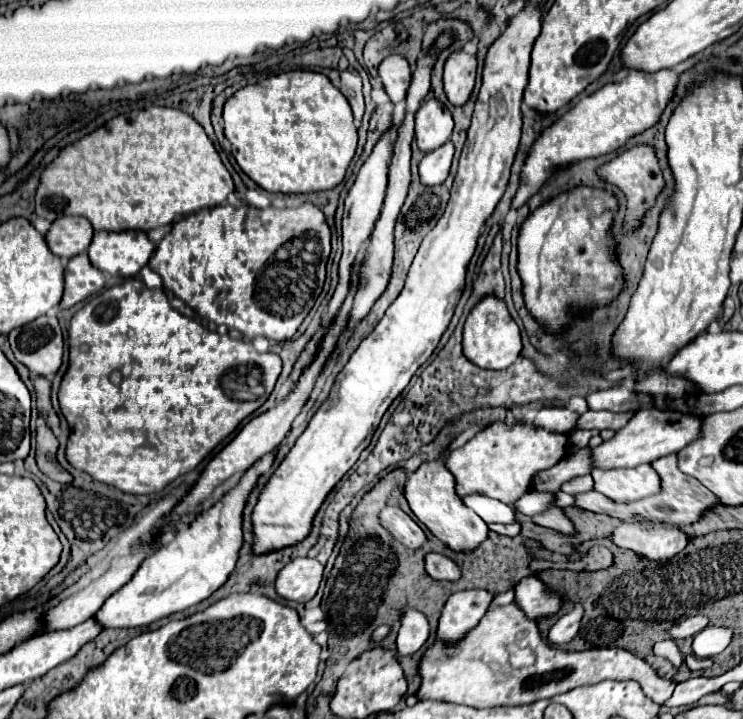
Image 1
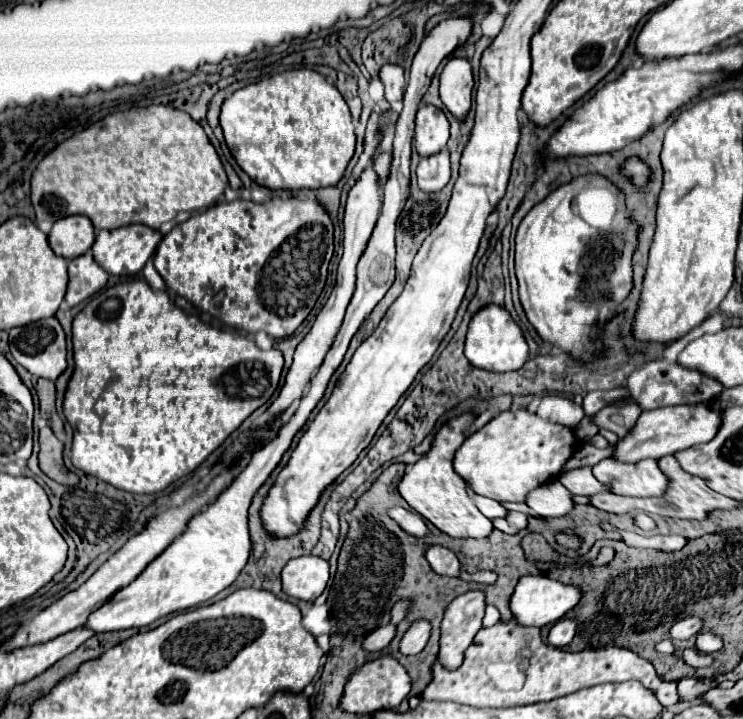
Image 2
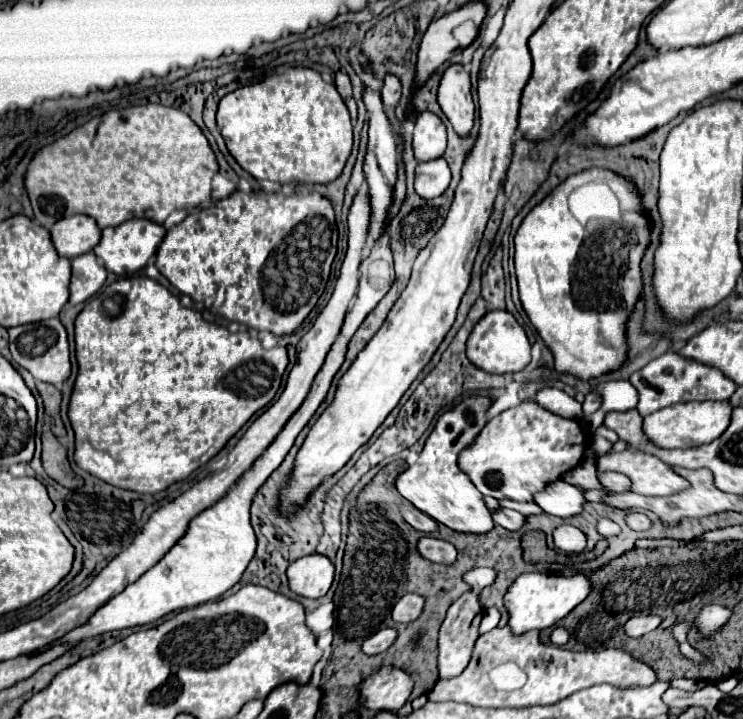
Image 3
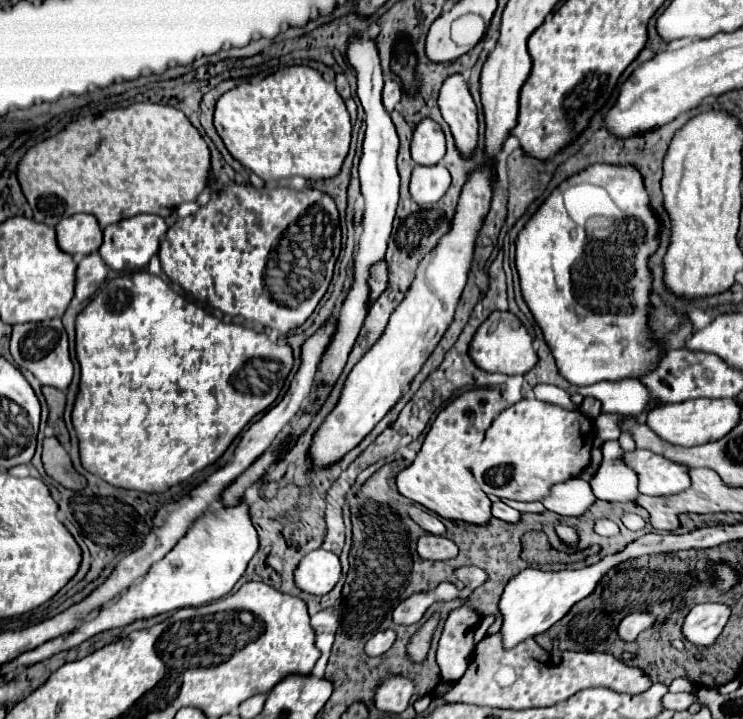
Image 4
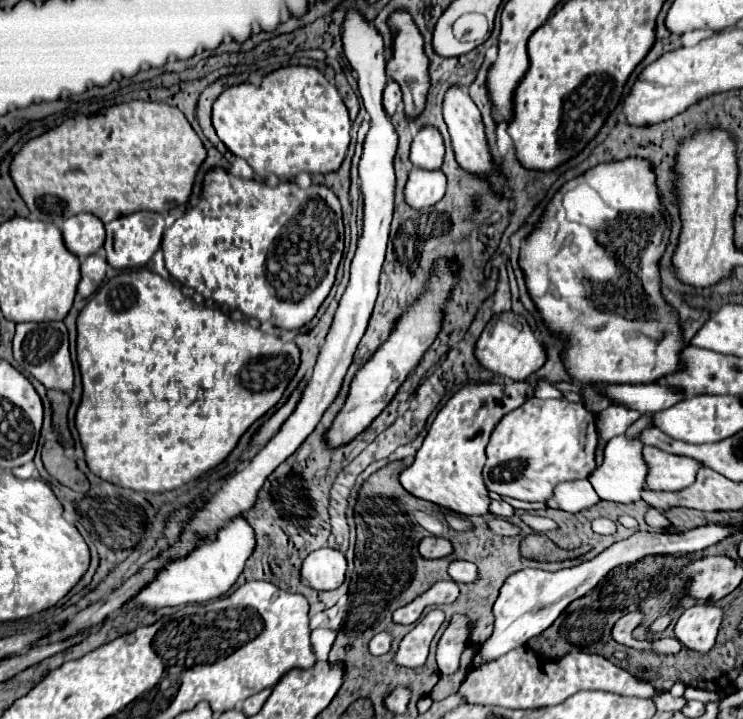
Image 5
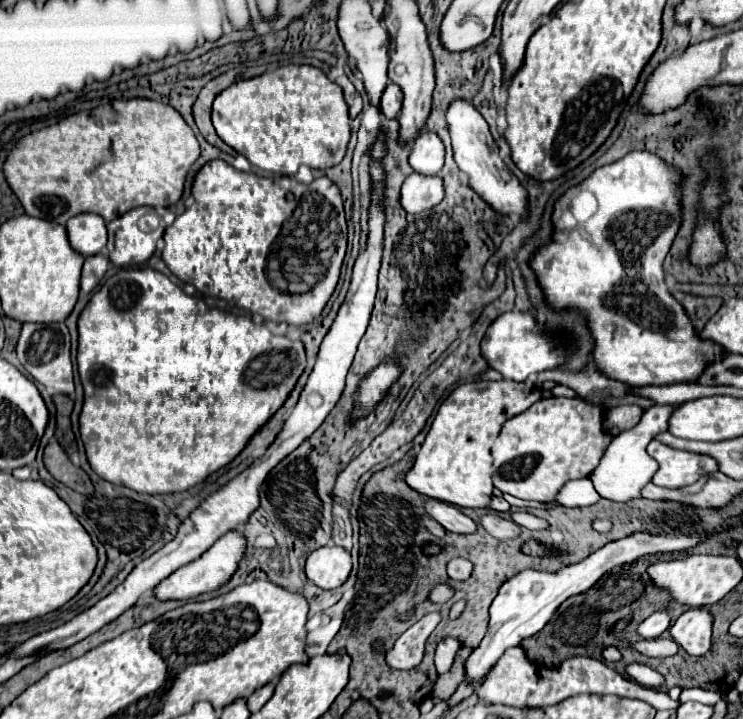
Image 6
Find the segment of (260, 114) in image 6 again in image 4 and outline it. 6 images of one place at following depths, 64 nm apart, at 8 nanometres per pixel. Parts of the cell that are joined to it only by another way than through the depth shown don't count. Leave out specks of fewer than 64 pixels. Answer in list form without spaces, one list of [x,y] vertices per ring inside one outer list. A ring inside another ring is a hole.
[[[285,66],[260,84],[228,90],[216,102],[214,126],[228,152],[264,182],[304,176],[308,180],[336,176],[350,146],[350,116],[336,86],[308,66]]]

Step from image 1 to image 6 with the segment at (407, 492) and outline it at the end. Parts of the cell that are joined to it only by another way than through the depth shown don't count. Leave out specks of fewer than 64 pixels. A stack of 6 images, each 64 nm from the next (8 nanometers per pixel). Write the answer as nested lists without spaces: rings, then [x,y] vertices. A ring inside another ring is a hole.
[[[532,378],[524,380],[524,382],[514,382],[514,380],[498,380],[498,382],[488,382],[488,380],[476,380],[476,382],[466,382],[456,386],[448,398],[442,402],[442,406],[438,408],[438,414],[430,426],[430,432],[426,434],[426,440],[420,448],[420,452],[416,454],[416,462],[412,466],[412,470],[406,474],[406,482],[410,488],[414,488],[416,492],[448,502],[448,504],[456,504],[462,508],[486,508],[490,506],[490,498],[492,498],[492,446],[500,436],[500,428],[504,426],[504,422],[508,422],[512,416],[518,416],[520,412],[524,412],[526,408],[530,408],[534,402],[542,400],[542,388],[538,382],[534,382]]]

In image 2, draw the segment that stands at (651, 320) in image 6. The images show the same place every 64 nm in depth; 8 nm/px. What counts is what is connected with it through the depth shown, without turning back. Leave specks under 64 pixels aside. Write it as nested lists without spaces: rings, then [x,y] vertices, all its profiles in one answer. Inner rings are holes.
[[[600,174],[574,178],[550,192],[526,214],[516,232],[516,274],[526,318],[530,318],[544,342],[560,348],[578,364],[594,364],[602,358],[606,346],[600,342],[600,334],[616,316],[616,306],[630,296],[634,286],[632,256],[638,250],[638,234],[640,226],[632,220],[624,192]]]

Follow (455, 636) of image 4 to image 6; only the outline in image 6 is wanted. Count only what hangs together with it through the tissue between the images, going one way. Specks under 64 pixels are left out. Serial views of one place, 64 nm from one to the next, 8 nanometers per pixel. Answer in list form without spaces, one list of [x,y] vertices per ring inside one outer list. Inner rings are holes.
[[[446,638],[438,644],[436,656],[434,656],[434,666],[436,666],[438,674],[446,672],[452,666],[452,660],[454,660],[454,654],[456,654],[458,648],[460,648],[460,642],[452,640],[452,638]]]

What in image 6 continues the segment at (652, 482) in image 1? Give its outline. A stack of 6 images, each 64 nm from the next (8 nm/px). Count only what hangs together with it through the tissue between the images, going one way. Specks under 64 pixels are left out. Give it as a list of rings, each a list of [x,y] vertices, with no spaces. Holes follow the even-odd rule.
[[[660,440],[648,444],[648,454],[660,464],[660,470],[652,478],[656,486],[682,488],[694,484],[700,476],[718,472],[718,462],[712,456],[678,450]]]

